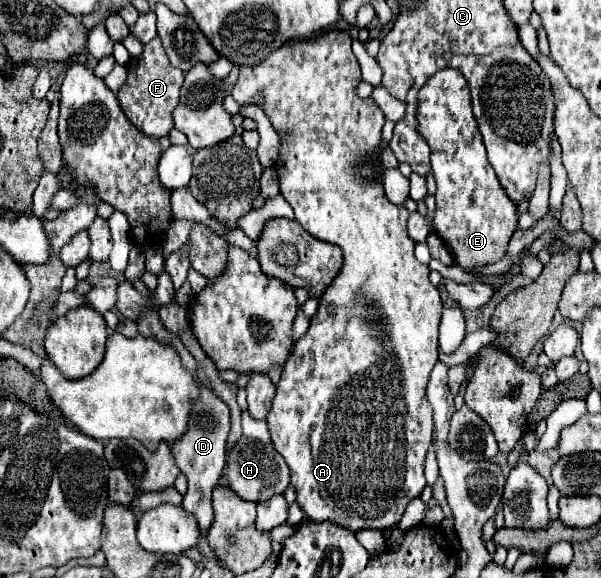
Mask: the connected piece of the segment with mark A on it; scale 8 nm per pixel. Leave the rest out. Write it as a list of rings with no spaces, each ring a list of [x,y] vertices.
[[[326,31],[318,37],[306,39],[306,41],[288,41],[284,43],[278,51],[270,51],[262,63],[256,67],[242,67],[238,81],[232,89],[232,97],[238,105],[250,105],[254,97],[260,97],[262,101],[258,107],[268,115],[274,131],[280,137],[280,153],[274,169],[278,171],[278,181],[280,181],[280,191],[284,199],[292,205],[296,213],[296,221],[316,239],[338,245],[344,253],[344,265],[338,273],[338,277],[332,281],[332,285],[326,289],[326,293],[318,301],[318,311],[310,319],[308,331],[294,343],[290,357],[282,369],[282,379],[276,385],[276,395],[272,401],[272,409],[268,413],[268,429],[272,437],[274,449],[282,455],[288,467],[290,467],[290,479],[292,487],[296,489],[296,503],[300,505],[302,513],[310,521],[332,521],[342,527],[348,527],[350,531],[362,531],[362,529],[392,529],[398,525],[398,519],[402,519],[406,505],[414,499],[420,497],[422,489],[426,487],[424,481],[424,457],[426,451],[430,449],[432,441],[432,407],[426,401],[426,383],[430,377],[432,367],[438,361],[438,325],[442,319],[442,299],[438,287],[434,287],[428,279],[428,265],[422,265],[414,257],[414,241],[408,237],[406,231],[406,221],[408,221],[408,211],[404,205],[394,205],[386,199],[384,187],[382,187],[382,177],[374,175],[374,171],[380,165],[380,143],[382,143],[382,127],[384,127],[384,113],[382,109],[374,103],[374,99],[360,99],[356,95],[356,85],[362,81],[360,77],[360,67],[358,61],[352,53],[352,37],[346,31]]]

